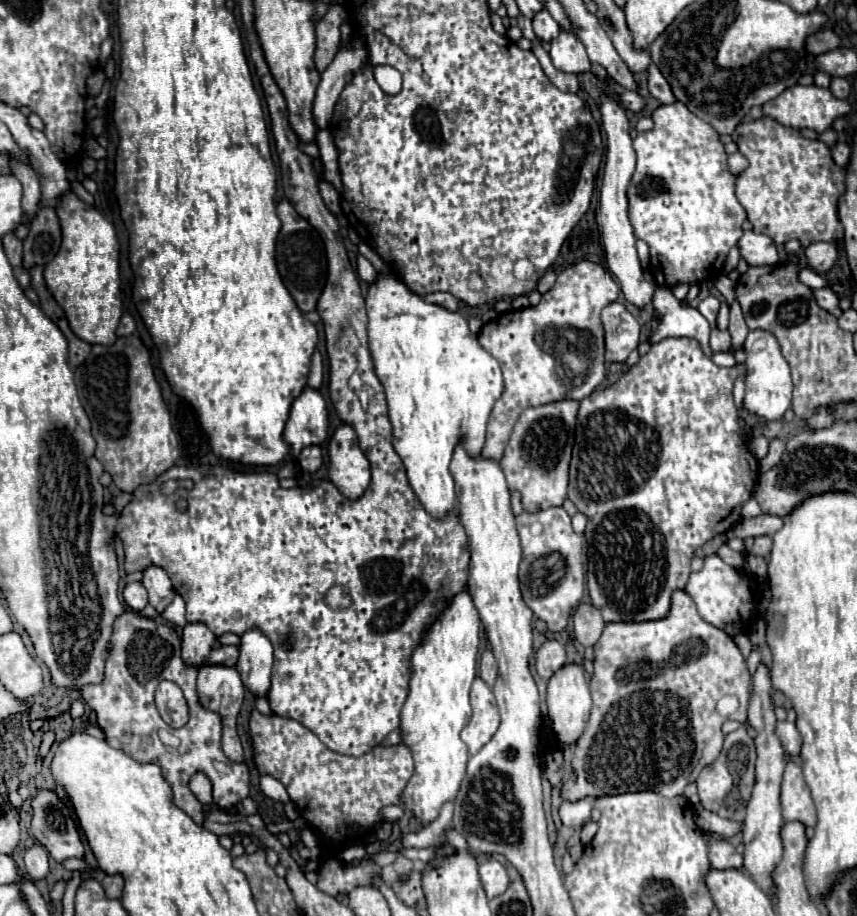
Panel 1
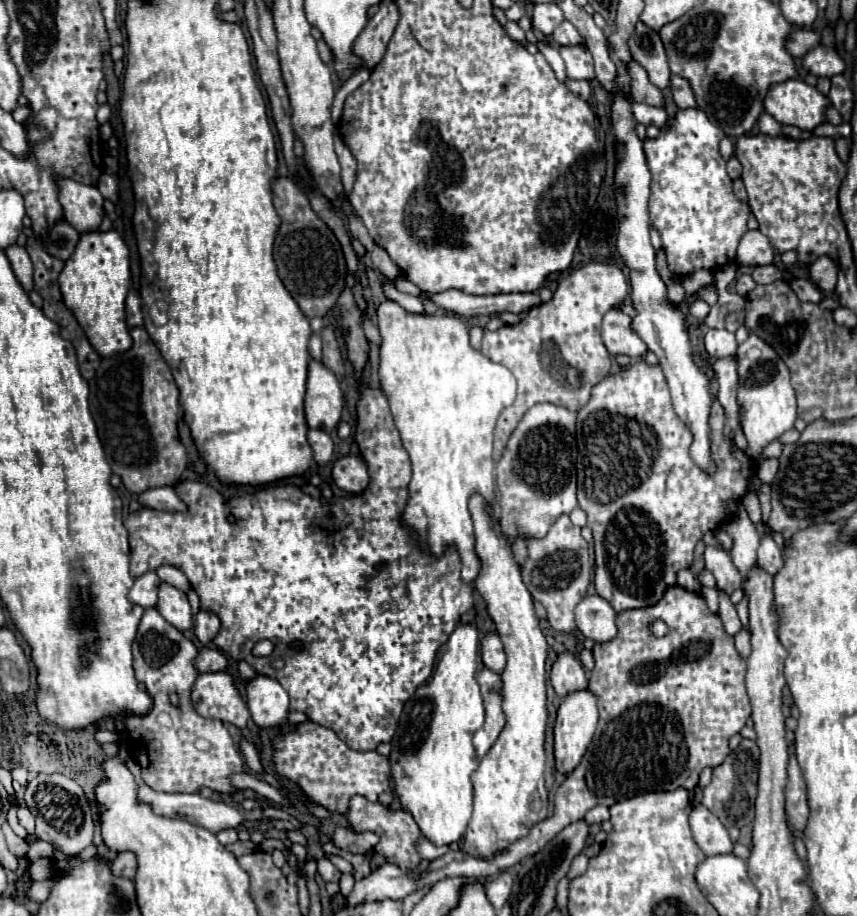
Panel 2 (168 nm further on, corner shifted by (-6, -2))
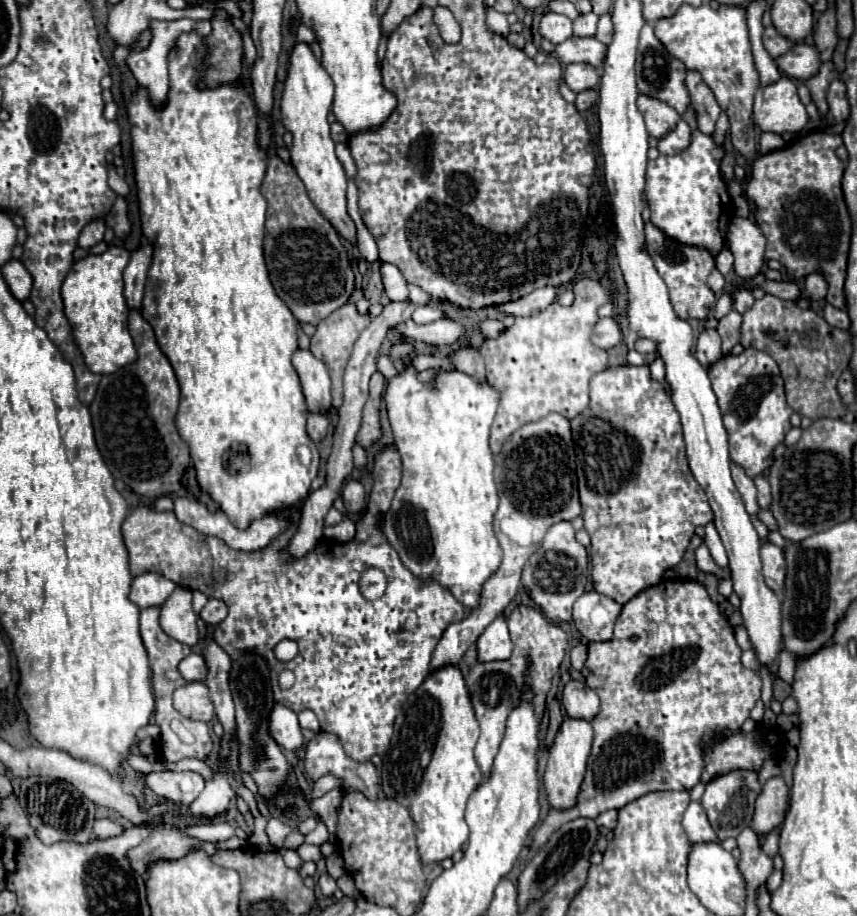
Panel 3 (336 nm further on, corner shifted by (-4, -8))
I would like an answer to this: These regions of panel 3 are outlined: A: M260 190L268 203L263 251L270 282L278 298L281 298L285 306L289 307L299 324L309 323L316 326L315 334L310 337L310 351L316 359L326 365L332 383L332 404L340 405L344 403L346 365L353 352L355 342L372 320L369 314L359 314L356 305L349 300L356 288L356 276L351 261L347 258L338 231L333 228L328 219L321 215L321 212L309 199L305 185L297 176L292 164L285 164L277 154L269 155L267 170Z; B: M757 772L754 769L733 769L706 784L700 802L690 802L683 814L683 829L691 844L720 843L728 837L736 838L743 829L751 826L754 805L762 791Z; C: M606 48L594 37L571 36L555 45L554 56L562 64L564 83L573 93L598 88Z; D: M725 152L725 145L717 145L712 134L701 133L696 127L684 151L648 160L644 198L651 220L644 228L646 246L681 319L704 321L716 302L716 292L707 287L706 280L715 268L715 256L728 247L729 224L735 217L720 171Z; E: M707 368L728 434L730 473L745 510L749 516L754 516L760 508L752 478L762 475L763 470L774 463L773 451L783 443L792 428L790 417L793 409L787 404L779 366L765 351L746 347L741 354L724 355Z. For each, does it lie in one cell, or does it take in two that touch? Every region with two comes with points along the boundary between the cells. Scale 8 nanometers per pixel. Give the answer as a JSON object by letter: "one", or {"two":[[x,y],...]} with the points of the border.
{"A":{"two":[[350,301],[339,306],[316,326]]},"B":{"two":[[700,801],[709,824],[720,841]]},"C":{"two":[[563,67],[571,62],[589,62],[600,69]]},"D":{"two":[[649,222],[652,222],[665,235],[689,246],[703,247],[714,256]]},"E":{"two":[[731,458],[741,468],[751,478]]}}

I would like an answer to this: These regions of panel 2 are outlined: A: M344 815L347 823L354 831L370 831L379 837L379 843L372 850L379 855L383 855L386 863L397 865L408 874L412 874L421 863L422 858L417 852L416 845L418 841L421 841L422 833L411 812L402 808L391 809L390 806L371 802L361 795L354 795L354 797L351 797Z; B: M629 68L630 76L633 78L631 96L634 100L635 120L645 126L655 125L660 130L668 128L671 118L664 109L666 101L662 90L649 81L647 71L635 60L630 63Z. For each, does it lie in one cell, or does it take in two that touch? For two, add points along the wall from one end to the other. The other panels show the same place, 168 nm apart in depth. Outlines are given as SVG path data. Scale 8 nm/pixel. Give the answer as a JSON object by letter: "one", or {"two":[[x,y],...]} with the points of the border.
{"A":"one","B":{"two":[[634,102],[643,102],[663,108]]}}

